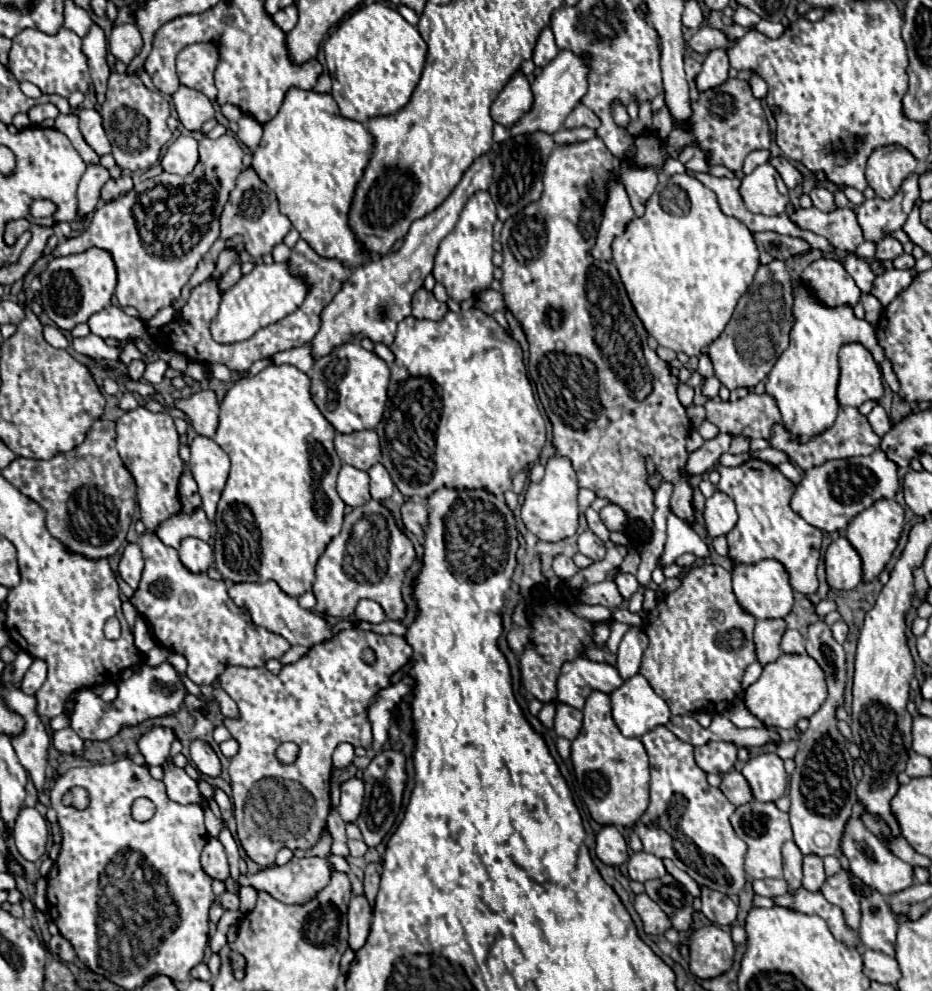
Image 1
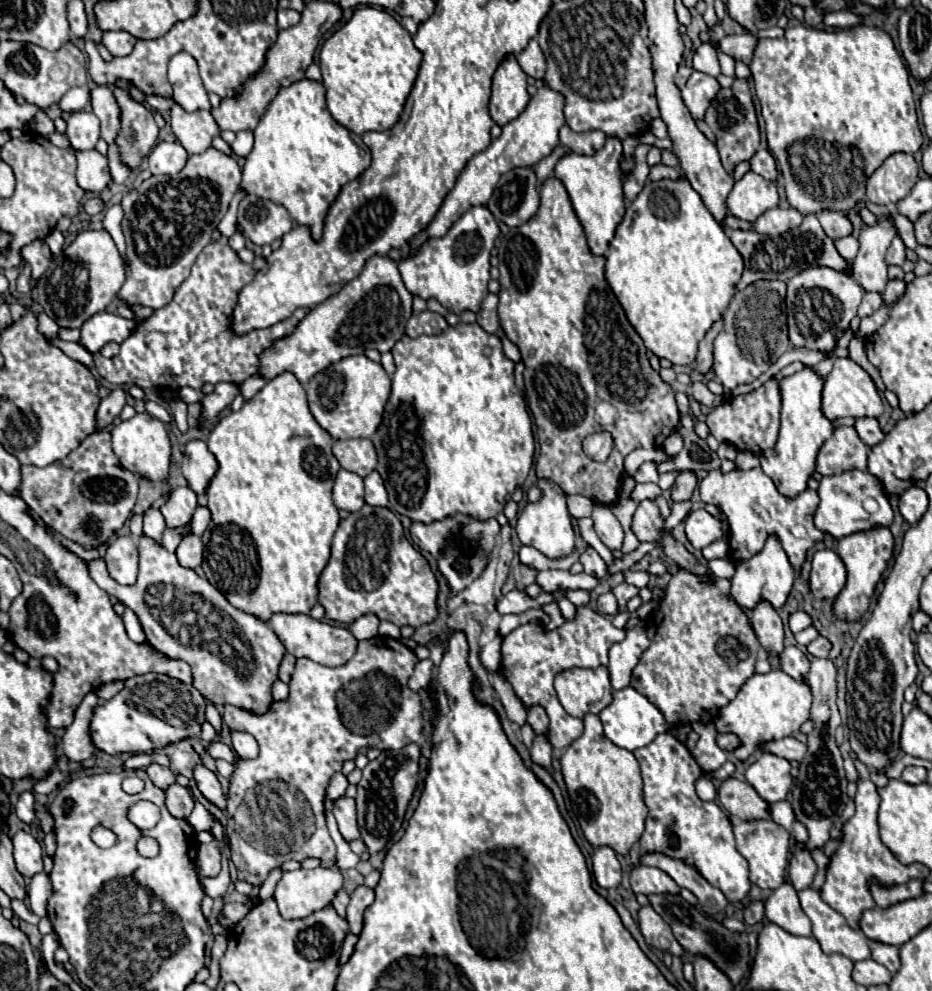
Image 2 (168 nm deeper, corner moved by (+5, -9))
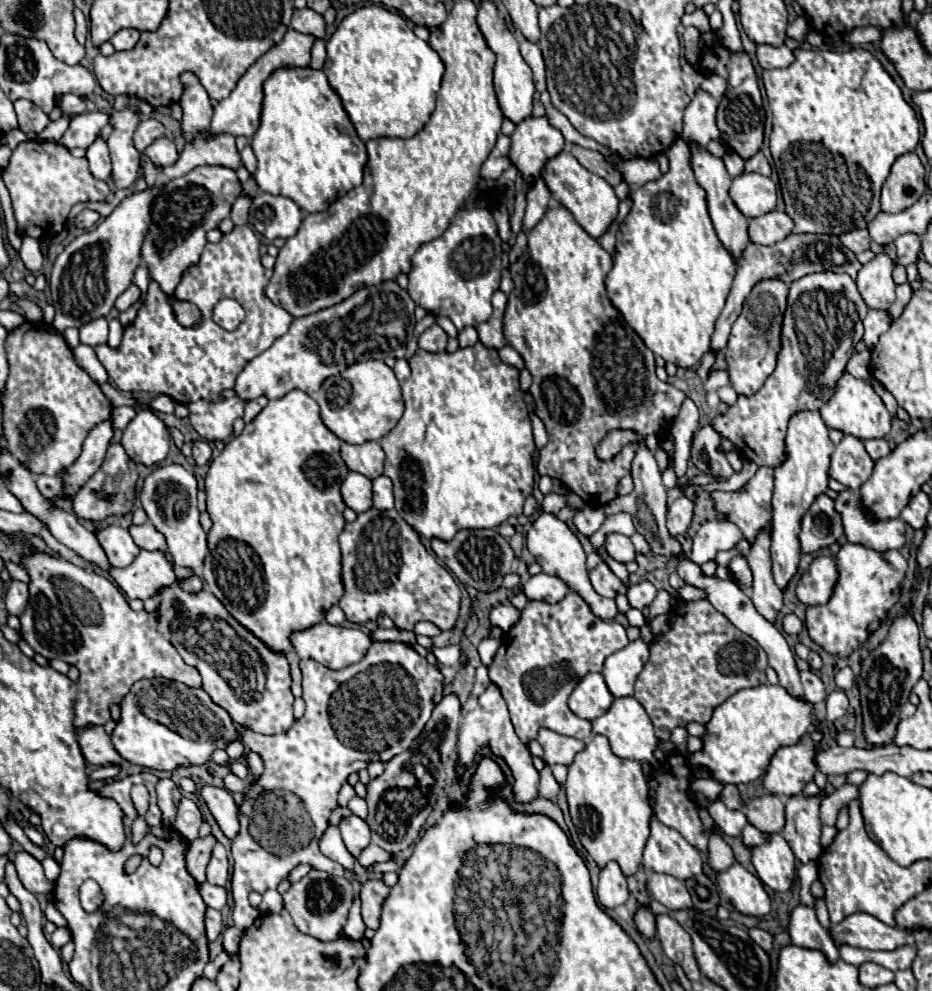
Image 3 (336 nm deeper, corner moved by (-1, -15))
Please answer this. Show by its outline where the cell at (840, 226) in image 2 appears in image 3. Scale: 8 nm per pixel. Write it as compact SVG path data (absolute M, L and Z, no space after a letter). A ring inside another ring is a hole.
M854 229L854 231L850 231L850 233L844 233L842 237L840 237L840 241L850 249L850 251L854 251L854 253L862 253L862 251L866 251L866 249L870 249L870 233L868 233L868 229Z

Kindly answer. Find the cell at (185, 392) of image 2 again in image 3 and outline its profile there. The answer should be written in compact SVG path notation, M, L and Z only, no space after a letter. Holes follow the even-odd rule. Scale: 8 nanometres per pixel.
M238 397L222 403L196 401L190 403L190 423L206 441L228 441L232 437L232 423L244 415L244 401Z

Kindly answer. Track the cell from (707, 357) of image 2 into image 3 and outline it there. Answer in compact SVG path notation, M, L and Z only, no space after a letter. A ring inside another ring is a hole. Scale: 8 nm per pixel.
M788 235L784 241L778 241L774 245L756 245L750 243L746 247L746 251L742 253L742 259L738 263L738 273L736 279L732 283L732 289L728 293L726 305L716 321L716 329L712 335L712 351L722 351L726 347L732 323L736 321L736 317L742 311L742 303L748 297L750 289L760 281L760 279L780 279L786 285L790 285L792 281L808 275L808 273L818 273L818 271L834 271L834 273L848 273L852 279L856 279L856 273L860 271L860 261L856 259L856 255L852 251L846 251L846 247L842 247L842 241L838 237L830 237L830 235Z

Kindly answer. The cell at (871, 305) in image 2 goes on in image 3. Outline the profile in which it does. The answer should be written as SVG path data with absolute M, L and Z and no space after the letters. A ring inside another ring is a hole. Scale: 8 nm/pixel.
M870 309L866 319L864 319L864 343L868 349L872 349L876 343L878 343L878 337L888 331L892 319L886 311L876 311L876 309Z

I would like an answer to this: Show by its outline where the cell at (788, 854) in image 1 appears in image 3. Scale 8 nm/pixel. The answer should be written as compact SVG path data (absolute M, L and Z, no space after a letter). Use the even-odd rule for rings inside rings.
M798 905L790 913L788 933L790 933L794 945L818 949L818 951L822 951L826 955L826 959L830 959L830 963L836 963L840 959L836 945L832 943L828 931L818 923L816 913L814 913L812 907Z

